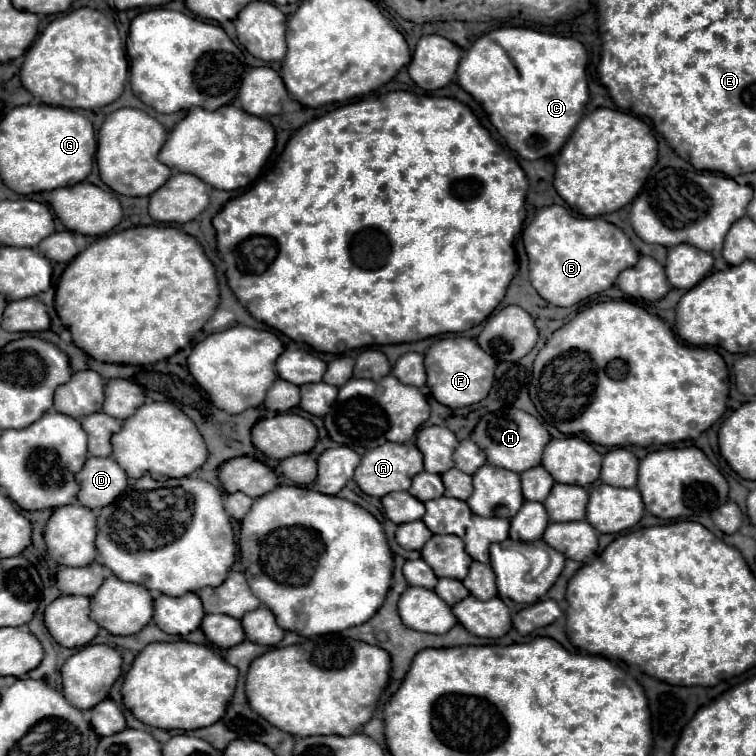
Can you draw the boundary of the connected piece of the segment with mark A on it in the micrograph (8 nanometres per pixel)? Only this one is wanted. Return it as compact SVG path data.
M384 442L382 446L372 448L362 456L360 464L354 470L354 482L360 486L362 492L376 496L376 498L382 498L382 496L396 492L396 490L408 490L412 478L416 474L420 474L422 470L424 470L422 452L416 448L414 442L406 442L406 444Z

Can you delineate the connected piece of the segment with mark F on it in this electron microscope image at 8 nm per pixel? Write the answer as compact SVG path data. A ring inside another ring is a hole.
M454 336L454 338L442 338L434 342L424 356L424 364L428 374L426 384L432 396L448 408L464 408L484 400L494 382L496 360L490 358L490 354L486 354L472 338Z

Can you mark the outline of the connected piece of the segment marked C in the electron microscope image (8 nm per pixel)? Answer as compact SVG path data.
M498 28L480 36L464 54L458 82L482 104L510 150L526 160L538 160L558 154L584 114L590 96L586 62L586 48L574 38L528 28Z

